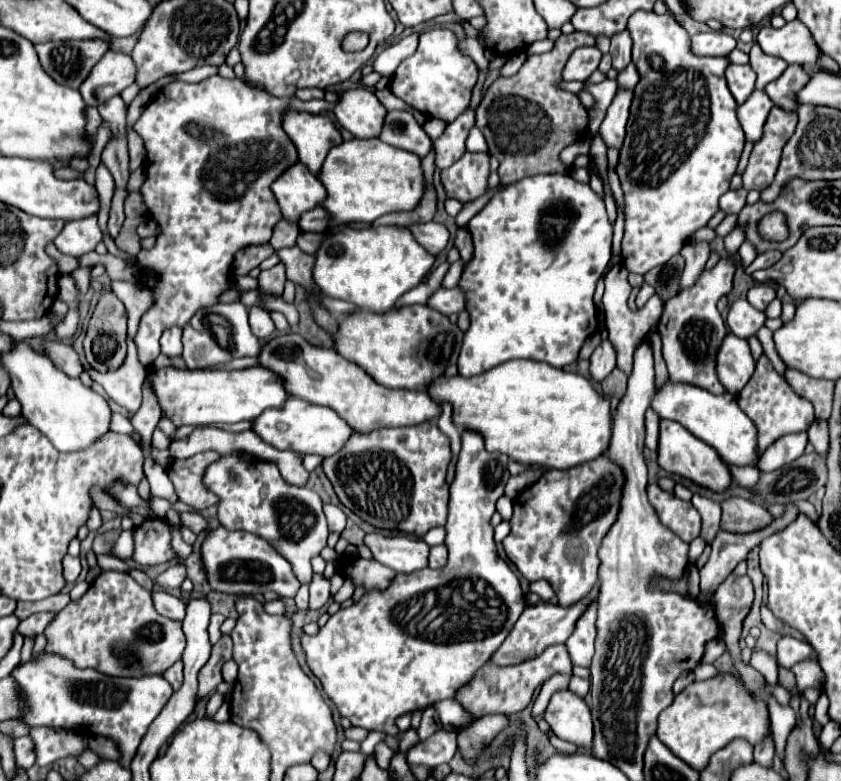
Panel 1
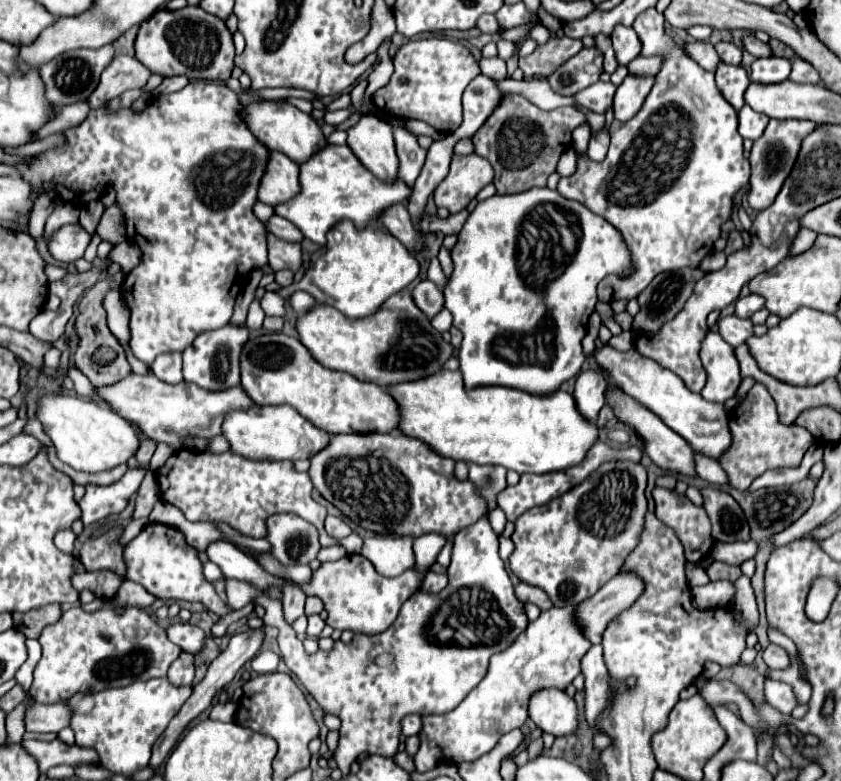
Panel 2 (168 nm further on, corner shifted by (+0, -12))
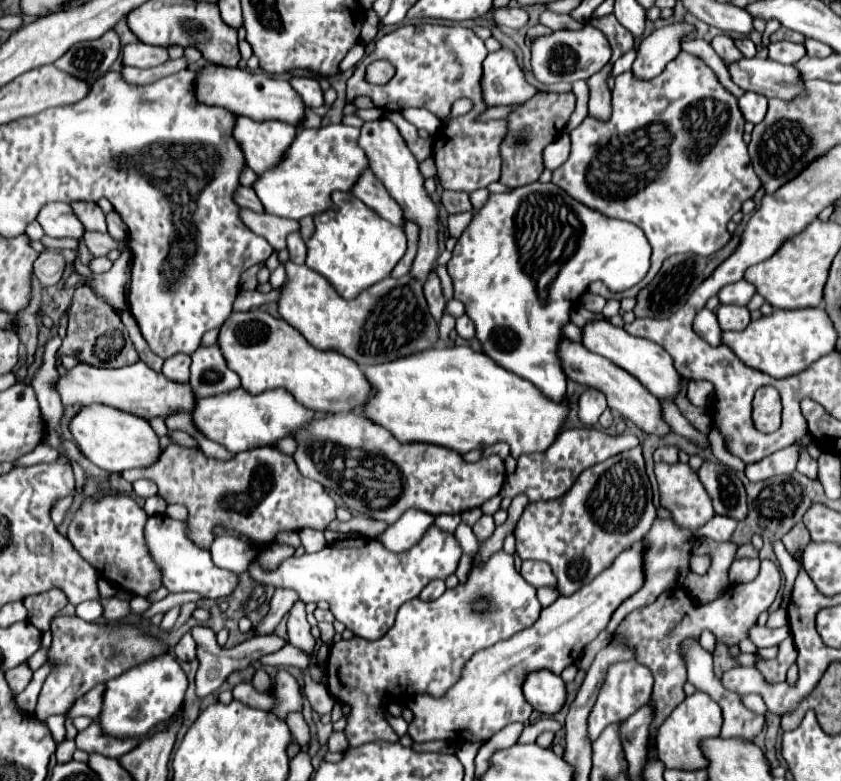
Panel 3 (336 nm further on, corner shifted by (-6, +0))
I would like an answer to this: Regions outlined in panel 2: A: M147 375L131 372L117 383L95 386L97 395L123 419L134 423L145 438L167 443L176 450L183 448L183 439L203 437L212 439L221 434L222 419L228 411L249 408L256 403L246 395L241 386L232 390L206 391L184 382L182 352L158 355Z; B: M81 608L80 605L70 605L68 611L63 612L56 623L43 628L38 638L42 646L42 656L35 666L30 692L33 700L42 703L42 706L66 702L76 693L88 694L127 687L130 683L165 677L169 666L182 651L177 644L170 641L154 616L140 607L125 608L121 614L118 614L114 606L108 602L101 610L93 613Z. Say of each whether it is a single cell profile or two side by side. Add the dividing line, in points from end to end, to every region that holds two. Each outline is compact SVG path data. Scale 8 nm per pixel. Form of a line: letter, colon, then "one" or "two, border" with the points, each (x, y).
A: two, border (151, 371), (161, 381), (172, 384), (183, 382)
B: one

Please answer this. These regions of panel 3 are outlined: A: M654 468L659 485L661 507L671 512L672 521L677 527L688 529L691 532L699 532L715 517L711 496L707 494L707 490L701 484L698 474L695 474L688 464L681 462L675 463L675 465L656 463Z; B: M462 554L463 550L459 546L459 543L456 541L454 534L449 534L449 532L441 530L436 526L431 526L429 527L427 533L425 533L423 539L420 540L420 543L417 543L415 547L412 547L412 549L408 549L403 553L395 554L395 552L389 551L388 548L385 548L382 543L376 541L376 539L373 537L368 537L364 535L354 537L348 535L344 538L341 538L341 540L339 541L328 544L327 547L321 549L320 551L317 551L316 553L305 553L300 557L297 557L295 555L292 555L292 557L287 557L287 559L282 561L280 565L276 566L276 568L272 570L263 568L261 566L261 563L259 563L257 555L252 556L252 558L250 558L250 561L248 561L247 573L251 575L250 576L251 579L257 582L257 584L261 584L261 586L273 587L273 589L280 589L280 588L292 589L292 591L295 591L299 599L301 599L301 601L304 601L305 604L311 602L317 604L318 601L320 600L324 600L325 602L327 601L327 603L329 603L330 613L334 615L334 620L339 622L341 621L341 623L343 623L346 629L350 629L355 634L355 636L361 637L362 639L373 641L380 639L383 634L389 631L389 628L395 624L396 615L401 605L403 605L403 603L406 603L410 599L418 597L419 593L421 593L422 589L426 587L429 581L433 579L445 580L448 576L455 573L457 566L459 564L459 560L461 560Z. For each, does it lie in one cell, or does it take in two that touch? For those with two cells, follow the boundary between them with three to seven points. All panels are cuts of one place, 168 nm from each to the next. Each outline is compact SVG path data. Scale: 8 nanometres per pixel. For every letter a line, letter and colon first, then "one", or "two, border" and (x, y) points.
A: one
B: one

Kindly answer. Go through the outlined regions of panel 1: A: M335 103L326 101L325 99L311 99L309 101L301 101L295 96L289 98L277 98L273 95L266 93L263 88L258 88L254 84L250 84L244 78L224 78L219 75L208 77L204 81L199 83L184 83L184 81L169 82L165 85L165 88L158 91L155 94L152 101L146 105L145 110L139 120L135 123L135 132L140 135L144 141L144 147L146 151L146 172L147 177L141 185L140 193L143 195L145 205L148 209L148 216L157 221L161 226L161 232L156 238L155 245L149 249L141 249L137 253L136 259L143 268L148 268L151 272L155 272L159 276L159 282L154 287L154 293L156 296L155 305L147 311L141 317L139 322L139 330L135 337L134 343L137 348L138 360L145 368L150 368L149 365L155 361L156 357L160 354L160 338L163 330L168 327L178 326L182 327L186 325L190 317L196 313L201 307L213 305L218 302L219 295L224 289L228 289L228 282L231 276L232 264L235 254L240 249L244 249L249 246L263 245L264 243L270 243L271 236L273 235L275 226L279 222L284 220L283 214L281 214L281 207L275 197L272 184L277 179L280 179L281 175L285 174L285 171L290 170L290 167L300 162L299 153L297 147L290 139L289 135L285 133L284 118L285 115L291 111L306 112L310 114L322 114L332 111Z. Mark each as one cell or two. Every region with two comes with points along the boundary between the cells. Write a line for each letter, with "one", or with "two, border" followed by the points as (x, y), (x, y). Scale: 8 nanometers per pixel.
A: one

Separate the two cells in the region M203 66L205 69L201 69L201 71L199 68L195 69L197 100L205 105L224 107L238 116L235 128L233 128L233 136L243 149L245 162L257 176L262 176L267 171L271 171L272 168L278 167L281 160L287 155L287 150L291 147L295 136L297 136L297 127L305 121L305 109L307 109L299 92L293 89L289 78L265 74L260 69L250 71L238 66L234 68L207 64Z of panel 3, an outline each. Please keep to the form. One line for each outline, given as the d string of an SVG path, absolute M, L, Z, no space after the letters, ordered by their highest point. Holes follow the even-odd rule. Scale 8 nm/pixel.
M203 65L205 69L195 69L195 92L200 103L224 107L237 116L249 117L254 121L277 120L299 127L305 121L305 103L299 92L293 89L289 78L265 74L262 70L250 71L223 66Z
M238 116L233 136L240 143L245 162L257 176L278 167L291 147L298 129L282 121L254 121Z

